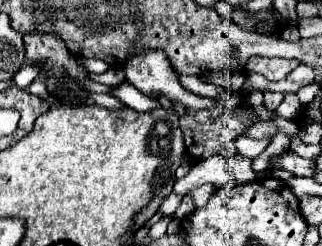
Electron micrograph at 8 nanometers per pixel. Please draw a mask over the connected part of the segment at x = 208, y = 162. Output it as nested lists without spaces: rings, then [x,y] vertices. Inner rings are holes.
[[[214,154],[214,156],[206,158],[206,160],[196,162],[184,178],[176,180],[174,194],[186,196],[192,188],[198,188],[198,186],[202,186],[206,182],[212,182],[216,188],[224,188],[224,186],[230,188],[230,186],[236,184],[234,178],[232,178],[232,174],[226,170],[222,156]]]

